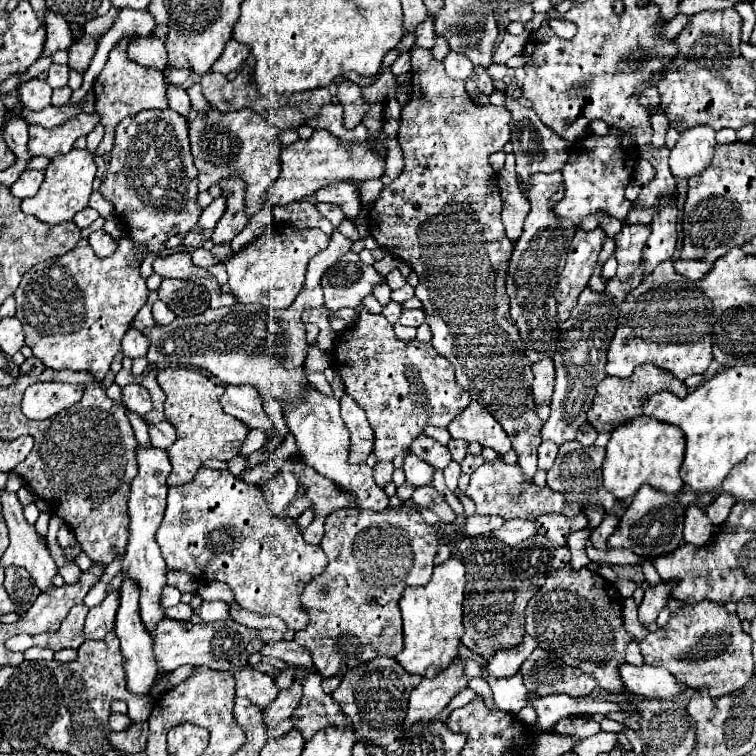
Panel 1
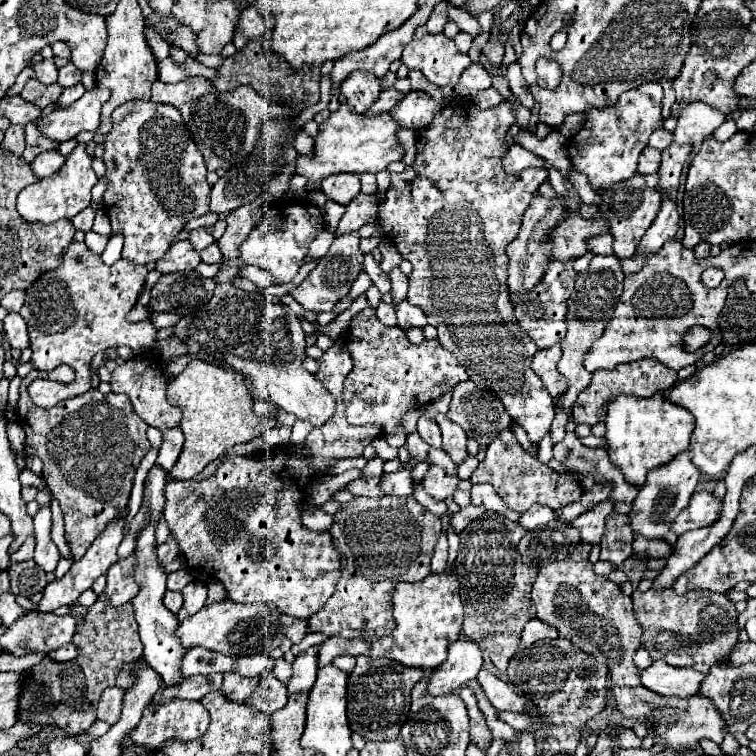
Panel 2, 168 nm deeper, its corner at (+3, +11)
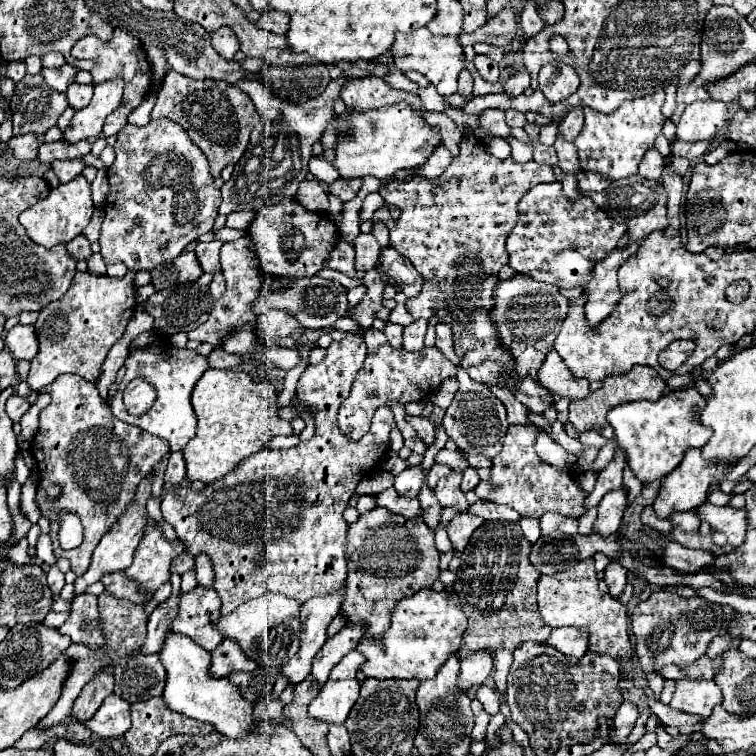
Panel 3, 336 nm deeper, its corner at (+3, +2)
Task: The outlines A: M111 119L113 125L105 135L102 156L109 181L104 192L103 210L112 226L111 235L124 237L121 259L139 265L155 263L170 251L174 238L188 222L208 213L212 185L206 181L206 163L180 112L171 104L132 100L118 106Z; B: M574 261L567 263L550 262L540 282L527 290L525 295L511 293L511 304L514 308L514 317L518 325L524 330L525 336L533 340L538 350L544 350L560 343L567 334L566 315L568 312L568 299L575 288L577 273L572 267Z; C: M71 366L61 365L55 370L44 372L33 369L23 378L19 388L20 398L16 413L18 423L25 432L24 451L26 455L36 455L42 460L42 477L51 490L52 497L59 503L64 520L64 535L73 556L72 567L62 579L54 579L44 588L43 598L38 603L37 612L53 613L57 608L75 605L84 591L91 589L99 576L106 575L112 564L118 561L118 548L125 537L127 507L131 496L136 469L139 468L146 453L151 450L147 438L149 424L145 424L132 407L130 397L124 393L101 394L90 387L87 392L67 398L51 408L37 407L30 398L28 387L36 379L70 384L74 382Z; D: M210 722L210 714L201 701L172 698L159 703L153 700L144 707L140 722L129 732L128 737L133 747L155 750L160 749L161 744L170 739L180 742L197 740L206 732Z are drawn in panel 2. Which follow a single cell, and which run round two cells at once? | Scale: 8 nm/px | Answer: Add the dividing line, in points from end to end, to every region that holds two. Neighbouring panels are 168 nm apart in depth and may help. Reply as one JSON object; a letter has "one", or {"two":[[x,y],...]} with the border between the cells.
{"A":"one","B":"one","C":{"two":[[126,509],[113,519],[91,542],[83,556],[74,561]]},"D":"one"}

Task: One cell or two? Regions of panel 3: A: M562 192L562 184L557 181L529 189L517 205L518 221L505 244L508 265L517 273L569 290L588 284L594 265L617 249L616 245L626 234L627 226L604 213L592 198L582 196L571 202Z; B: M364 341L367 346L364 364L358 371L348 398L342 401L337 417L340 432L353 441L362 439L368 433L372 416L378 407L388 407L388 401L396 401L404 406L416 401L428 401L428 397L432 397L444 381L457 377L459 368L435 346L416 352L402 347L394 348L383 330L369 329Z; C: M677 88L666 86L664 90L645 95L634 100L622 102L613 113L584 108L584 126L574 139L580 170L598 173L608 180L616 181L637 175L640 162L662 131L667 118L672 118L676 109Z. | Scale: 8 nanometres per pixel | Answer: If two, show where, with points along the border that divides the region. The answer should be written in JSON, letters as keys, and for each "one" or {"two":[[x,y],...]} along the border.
{"A":"one","B":"one","C":{"two":[[664,90],[664,99],[660,108],[666,118]]}}

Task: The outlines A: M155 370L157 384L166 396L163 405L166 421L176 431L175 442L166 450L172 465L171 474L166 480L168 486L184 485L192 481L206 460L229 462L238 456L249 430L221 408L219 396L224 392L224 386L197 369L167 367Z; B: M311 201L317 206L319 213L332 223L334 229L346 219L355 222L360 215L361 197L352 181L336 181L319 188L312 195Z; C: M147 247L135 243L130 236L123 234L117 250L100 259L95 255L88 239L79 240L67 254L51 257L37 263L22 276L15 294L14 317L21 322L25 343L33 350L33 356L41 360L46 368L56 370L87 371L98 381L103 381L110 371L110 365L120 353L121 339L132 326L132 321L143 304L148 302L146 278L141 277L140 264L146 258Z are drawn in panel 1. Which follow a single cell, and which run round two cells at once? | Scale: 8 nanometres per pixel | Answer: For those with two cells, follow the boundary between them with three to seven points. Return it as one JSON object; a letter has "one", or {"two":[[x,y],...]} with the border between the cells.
{"A":"one","B":{"two":[[315,203],[323,201],[337,204],[346,217]]},"C":"one"}

